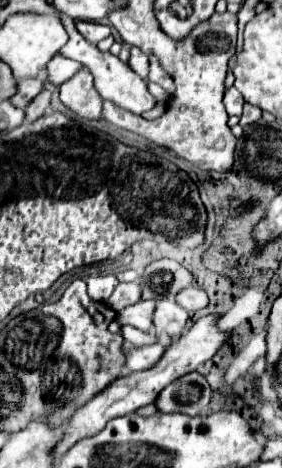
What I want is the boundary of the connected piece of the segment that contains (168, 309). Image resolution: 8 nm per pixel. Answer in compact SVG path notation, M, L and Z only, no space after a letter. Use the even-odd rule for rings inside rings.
M159 300L155 314L153 314L153 324L157 334L169 334L173 340L181 338L183 328L189 320L189 312L185 312L185 308L181 308L175 300Z

